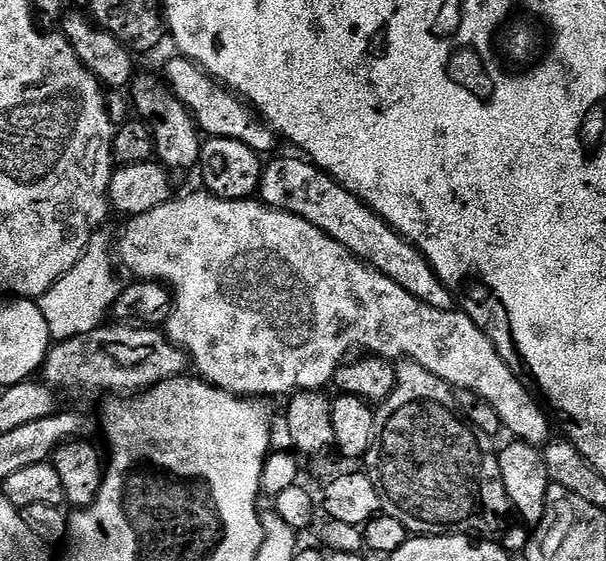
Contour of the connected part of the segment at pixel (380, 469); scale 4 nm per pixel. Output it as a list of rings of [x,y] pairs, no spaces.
[[[408,359],[402,360],[396,370],[395,387],[376,410],[373,442],[363,458],[364,472],[379,491],[384,516],[399,519],[410,534],[423,537],[496,538],[511,515],[498,454],[484,445],[477,430],[457,412],[454,390],[443,379]]]

